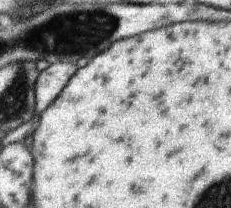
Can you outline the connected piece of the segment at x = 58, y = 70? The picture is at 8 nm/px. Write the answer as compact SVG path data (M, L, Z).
M69 62L50 64L41 73L36 83L37 107L36 114L42 114L50 108L61 92L70 83L77 71L77 65Z

